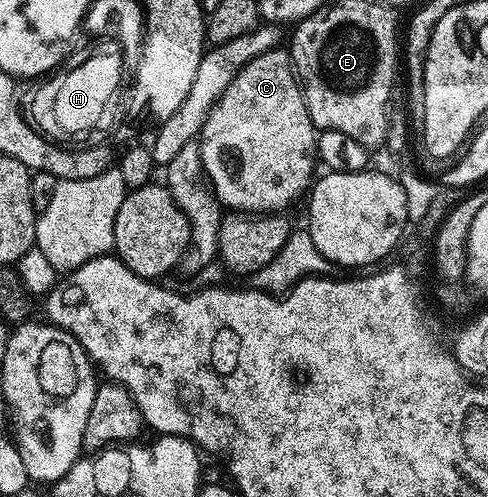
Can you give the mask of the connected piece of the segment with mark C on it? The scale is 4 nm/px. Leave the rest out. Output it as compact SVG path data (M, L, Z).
M275 49L254 57L226 85L226 93L210 109L206 125L202 125L198 142L204 173L208 176L213 191L225 208L253 213L280 213L300 194L309 190L313 182L312 166L317 166L316 137L318 128L310 121L304 92L292 66L292 57L287 50Z

